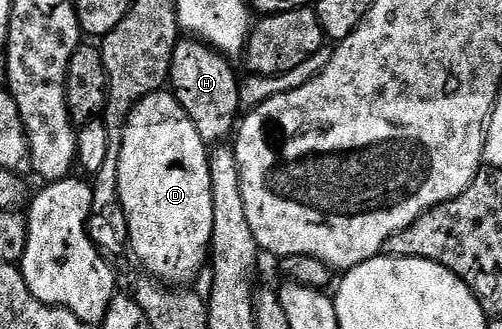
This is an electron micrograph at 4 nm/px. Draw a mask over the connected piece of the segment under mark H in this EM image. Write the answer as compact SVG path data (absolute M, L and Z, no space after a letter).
M195 38L179 39L172 54L169 83L172 85L174 97L178 99L180 106L184 106L188 118L207 146L221 145L225 141L222 139L229 132L231 135L235 131L236 121L240 116L240 80L239 77L234 77L228 61L230 60L223 53Z

